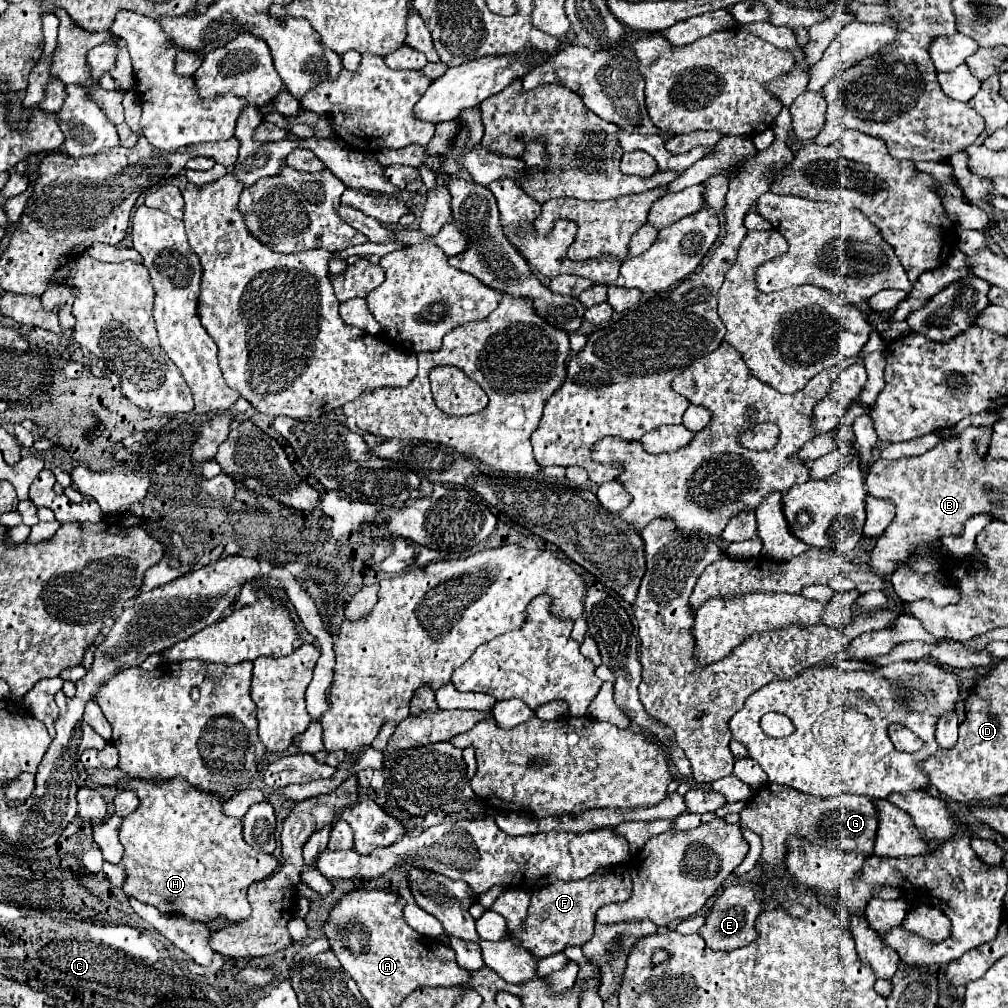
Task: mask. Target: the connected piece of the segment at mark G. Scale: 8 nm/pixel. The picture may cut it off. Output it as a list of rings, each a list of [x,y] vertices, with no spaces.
[[[766,783],[758,789],[756,799],[746,803],[746,809],[740,811],[740,825],[754,831],[762,839],[762,863],[780,867],[784,865],[784,853],[788,853],[790,835],[798,835],[808,839],[814,845],[822,845],[828,849],[854,851],[864,857],[874,855],[874,839],[876,839],[876,809],[872,799],[864,795],[840,795],[840,797],[814,797],[790,789],[786,785]]]

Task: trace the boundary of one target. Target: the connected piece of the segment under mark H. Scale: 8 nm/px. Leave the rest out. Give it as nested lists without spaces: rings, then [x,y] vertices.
[[[174,777],[164,783],[152,783],[146,779],[122,779],[116,783],[120,789],[130,789],[138,795],[140,807],[124,817],[120,827],[120,843],[124,845],[122,867],[126,871],[124,893],[158,907],[164,915],[184,915],[184,919],[192,919],[192,923],[212,923],[216,927],[218,919],[226,921],[244,921],[250,915],[250,903],[246,899],[246,889],[266,879],[274,873],[278,861],[272,855],[254,851],[242,839],[242,823],[224,815],[222,799],[206,793],[190,785],[186,779]]]

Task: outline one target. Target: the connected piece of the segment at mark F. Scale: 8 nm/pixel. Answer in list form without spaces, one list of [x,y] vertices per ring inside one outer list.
[[[624,867],[624,877],[620,873],[594,873],[578,881],[554,881],[532,893],[532,903],[528,907],[528,917],[520,939],[536,957],[546,957],[560,953],[566,945],[584,945],[594,935],[596,911],[612,901],[626,901],[632,893],[630,873]]]

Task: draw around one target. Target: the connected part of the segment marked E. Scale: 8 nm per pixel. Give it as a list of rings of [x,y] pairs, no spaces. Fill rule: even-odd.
[[[752,883],[730,885],[724,889],[724,893],[712,905],[710,915],[706,917],[706,923],[700,927],[698,935],[706,941],[706,945],[710,949],[716,949],[716,951],[732,951],[732,949],[746,947],[758,937],[758,933],[754,929],[754,921],[760,915],[760,905],[762,905],[762,897],[760,897],[760,889],[756,885],[752,885]]]

